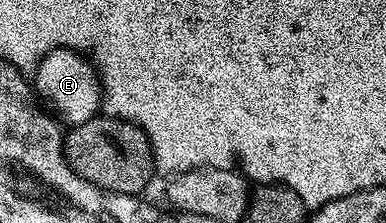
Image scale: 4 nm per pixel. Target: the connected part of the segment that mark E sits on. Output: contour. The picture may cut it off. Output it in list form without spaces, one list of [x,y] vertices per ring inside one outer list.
[[[75,50],[48,52],[48,56],[40,60],[38,69],[33,71],[32,86],[45,109],[67,127],[79,126],[99,117],[102,109],[102,82],[90,59],[82,57]]]

